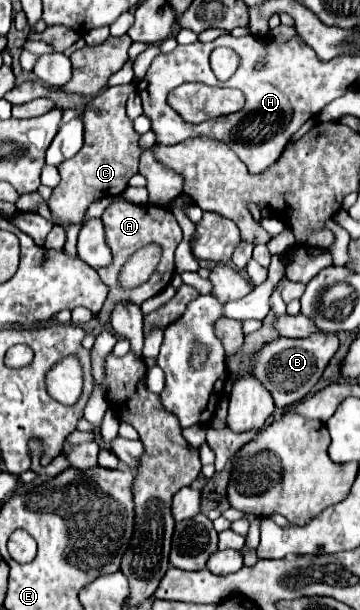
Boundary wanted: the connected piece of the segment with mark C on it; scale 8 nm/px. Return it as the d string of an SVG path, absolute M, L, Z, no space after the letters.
M134 84L112 86L110 90L100 92L96 100L90 100L86 104L84 146L74 158L58 166L62 182L54 188L48 200L48 208L62 222L80 222L86 208L94 200L122 194L128 180L138 172L140 154L144 152L144 148L138 144L140 134L134 130L134 122L126 116L124 110L124 102L128 100L128 94L132 90Z

